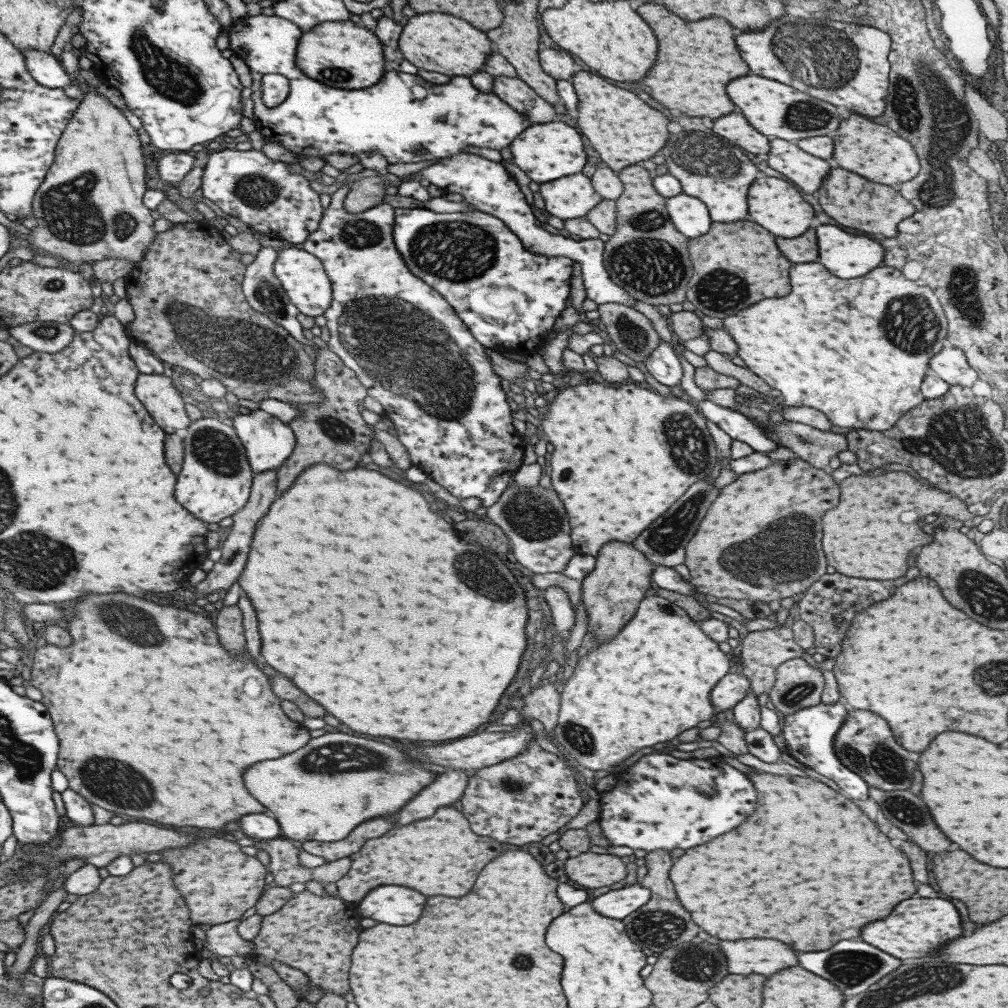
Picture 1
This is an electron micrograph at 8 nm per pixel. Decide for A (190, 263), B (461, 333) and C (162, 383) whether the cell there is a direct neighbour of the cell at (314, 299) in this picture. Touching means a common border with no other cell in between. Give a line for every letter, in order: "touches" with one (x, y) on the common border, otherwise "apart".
A: apart
B: touches (323, 270)
C: apart

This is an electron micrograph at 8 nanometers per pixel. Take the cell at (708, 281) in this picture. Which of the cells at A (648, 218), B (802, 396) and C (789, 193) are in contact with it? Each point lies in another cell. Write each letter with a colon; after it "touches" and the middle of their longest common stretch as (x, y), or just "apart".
A: touches (691, 268)
B: touches (765, 297)
C: touches (760, 225)

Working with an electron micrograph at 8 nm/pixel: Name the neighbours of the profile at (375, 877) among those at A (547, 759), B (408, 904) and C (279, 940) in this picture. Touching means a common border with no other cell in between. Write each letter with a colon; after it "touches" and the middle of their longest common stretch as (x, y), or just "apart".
A: touches (477, 833)
B: touches (392, 884)
C: touches (347, 901)

